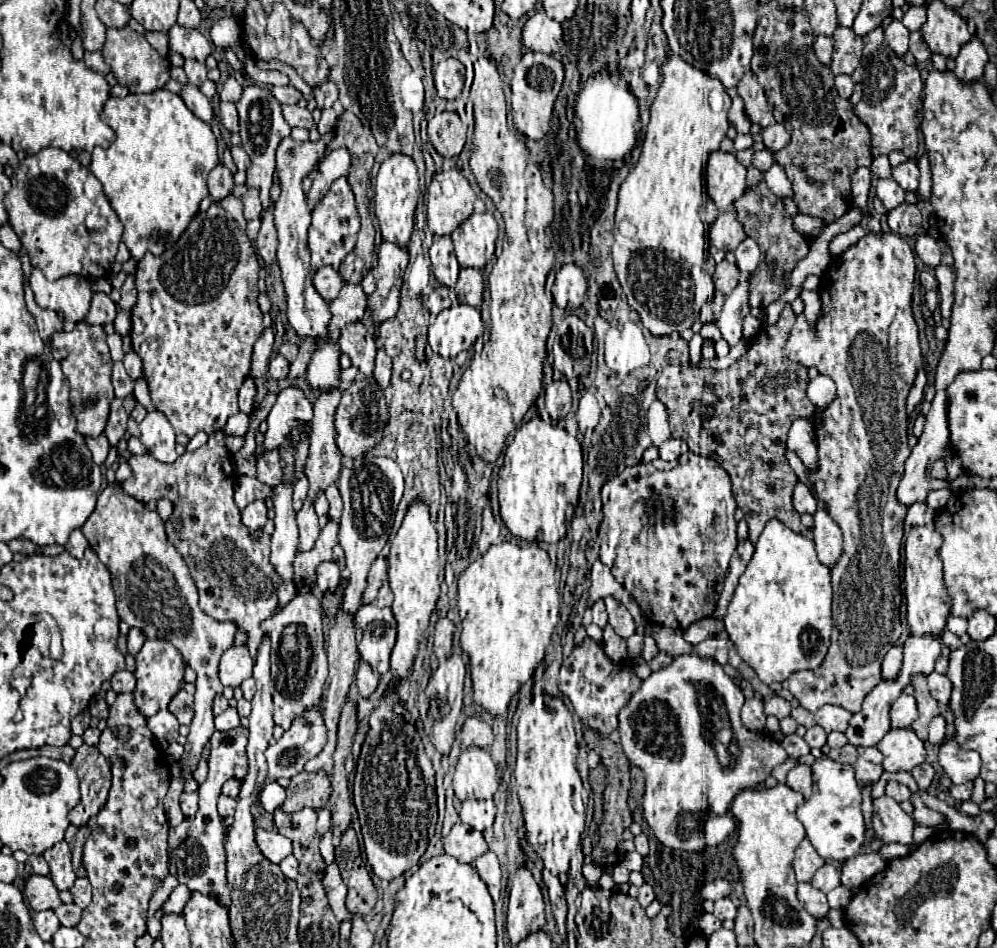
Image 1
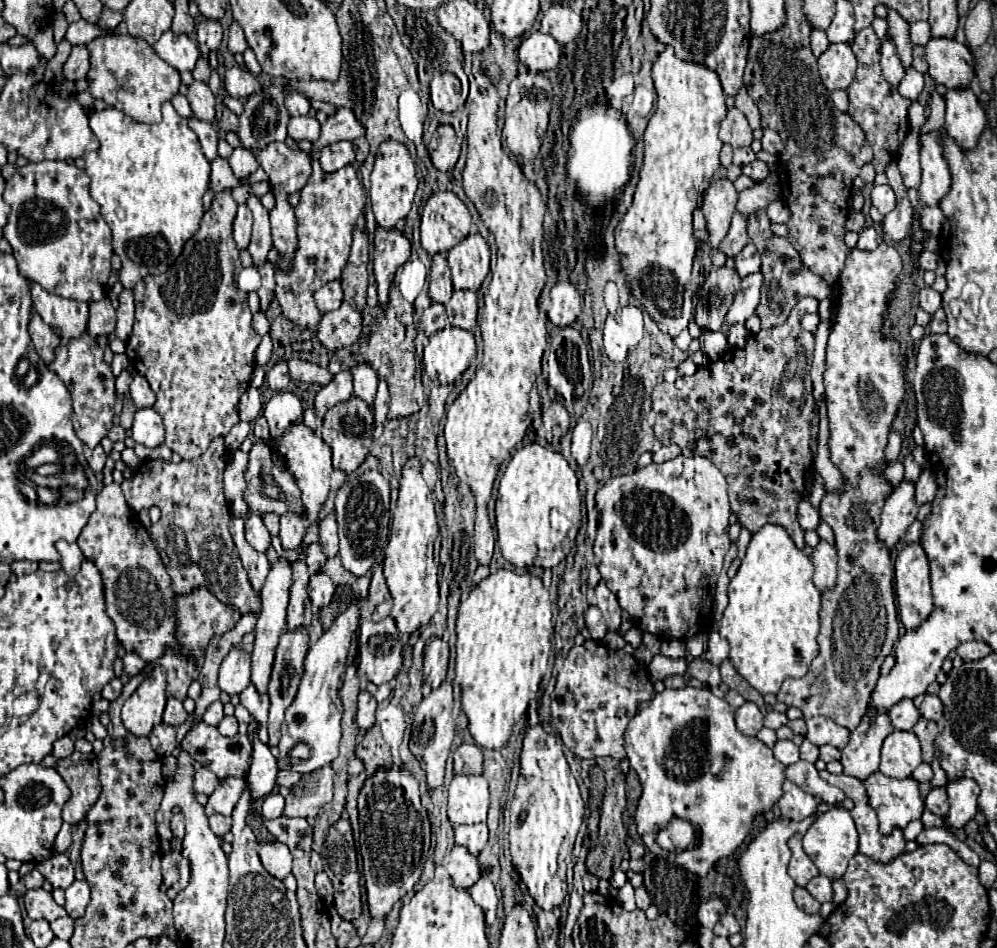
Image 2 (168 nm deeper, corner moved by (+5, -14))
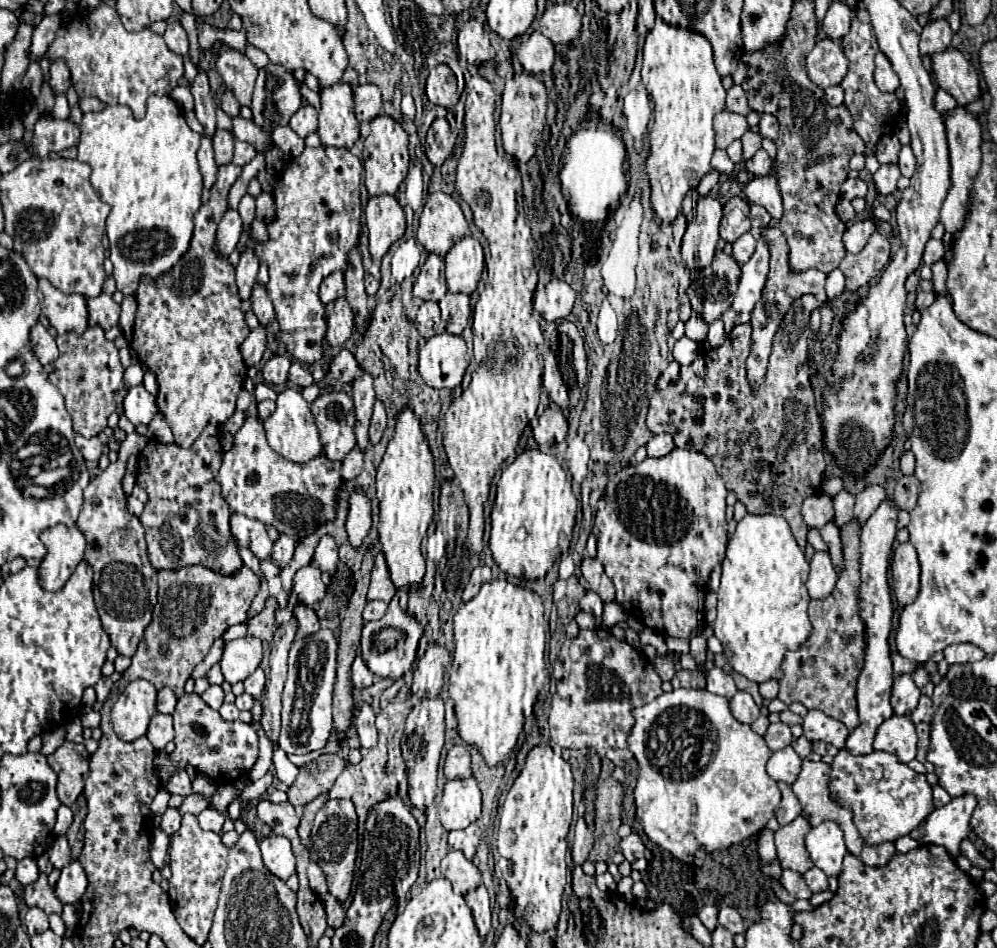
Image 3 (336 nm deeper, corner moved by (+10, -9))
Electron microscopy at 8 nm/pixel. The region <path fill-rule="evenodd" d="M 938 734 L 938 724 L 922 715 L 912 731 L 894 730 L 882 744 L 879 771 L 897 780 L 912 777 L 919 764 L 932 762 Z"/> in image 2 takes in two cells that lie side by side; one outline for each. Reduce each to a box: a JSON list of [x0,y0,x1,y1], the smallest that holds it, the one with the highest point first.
[[912,715,939,764],[879,730,922,780]]

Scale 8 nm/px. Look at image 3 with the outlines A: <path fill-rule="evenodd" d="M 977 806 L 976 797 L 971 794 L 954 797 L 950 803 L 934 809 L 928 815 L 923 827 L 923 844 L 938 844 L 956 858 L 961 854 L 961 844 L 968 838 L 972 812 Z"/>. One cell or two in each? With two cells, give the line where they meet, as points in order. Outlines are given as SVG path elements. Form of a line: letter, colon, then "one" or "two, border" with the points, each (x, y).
A: one

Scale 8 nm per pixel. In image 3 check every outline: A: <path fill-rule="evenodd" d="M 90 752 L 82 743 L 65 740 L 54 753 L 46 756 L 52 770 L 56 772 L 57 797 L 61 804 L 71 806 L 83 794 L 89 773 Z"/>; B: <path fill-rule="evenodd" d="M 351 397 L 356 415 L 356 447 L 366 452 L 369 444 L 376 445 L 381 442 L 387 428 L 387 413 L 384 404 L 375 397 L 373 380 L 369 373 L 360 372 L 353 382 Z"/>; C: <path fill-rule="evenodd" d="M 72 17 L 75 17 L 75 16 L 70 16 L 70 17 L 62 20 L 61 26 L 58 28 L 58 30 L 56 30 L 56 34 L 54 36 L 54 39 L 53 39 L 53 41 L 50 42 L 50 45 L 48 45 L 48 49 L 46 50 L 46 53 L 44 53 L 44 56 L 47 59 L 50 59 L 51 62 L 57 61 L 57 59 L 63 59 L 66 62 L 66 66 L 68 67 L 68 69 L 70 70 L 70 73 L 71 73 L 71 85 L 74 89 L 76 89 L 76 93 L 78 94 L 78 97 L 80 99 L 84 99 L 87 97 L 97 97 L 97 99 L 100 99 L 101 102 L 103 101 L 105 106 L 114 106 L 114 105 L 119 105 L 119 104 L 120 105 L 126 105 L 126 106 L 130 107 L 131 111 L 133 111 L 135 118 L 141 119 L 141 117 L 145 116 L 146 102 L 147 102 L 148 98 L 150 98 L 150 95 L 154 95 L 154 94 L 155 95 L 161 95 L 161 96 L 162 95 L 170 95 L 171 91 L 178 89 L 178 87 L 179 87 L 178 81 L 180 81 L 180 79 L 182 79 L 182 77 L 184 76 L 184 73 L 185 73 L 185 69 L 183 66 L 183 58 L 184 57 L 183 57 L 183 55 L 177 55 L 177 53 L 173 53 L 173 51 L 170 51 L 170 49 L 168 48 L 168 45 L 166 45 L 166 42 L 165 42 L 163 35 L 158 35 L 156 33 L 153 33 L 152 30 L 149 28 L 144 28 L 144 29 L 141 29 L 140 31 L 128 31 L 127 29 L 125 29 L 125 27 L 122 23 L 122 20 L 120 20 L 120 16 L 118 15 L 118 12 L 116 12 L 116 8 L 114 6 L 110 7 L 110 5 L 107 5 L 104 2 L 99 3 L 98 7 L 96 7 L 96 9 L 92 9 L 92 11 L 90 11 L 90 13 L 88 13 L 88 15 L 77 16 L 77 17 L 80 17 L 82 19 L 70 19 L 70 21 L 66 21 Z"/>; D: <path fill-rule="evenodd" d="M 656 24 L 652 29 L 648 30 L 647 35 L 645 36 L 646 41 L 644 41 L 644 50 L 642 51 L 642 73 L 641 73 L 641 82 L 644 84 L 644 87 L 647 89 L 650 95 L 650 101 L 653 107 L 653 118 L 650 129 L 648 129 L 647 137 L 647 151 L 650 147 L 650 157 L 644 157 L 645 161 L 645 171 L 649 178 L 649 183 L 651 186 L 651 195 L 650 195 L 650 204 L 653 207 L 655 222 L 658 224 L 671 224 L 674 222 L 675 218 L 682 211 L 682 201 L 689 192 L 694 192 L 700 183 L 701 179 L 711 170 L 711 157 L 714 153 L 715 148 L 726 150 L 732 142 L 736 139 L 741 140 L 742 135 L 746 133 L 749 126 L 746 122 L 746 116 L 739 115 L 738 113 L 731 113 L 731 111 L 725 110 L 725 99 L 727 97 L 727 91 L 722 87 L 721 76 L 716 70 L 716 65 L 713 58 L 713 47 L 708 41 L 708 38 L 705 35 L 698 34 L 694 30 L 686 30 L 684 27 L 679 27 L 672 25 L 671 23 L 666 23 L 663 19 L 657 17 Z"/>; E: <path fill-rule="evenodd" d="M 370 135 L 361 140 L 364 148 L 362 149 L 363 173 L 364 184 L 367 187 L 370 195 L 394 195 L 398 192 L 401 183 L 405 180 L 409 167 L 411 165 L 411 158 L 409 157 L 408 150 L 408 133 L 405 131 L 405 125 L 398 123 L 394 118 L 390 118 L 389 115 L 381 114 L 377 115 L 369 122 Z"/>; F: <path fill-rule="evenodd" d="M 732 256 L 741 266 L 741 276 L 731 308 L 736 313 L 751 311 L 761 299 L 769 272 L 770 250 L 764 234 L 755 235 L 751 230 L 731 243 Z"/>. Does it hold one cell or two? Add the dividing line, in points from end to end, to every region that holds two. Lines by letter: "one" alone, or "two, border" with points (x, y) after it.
A: one
B: two, border (376, 399), (373, 402), (368, 426), (369, 443)
C: one
D: two, border (724, 110), (718, 112), (712, 118), (715, 147)
E: one
F: two, border (758, 235), (753, 253), (747, 261), (740, 265)

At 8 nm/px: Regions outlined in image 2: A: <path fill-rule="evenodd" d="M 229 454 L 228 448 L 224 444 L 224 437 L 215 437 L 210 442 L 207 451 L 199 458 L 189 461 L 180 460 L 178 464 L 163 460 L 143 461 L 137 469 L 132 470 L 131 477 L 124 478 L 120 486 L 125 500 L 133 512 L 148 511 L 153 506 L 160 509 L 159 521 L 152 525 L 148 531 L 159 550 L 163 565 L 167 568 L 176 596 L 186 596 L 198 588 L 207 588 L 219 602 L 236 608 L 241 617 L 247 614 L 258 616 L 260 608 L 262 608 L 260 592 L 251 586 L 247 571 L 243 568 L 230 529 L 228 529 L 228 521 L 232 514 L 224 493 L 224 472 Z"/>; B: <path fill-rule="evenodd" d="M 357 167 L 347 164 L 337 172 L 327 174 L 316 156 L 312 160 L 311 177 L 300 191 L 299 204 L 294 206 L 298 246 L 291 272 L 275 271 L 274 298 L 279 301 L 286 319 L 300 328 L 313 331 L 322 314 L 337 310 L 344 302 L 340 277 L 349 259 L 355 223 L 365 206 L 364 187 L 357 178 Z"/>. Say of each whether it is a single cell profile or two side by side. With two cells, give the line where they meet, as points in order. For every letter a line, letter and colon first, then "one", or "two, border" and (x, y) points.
A: one
B: two, border (339, 279), (327, 281), (313, 294), (316, 308), (321, 315)

